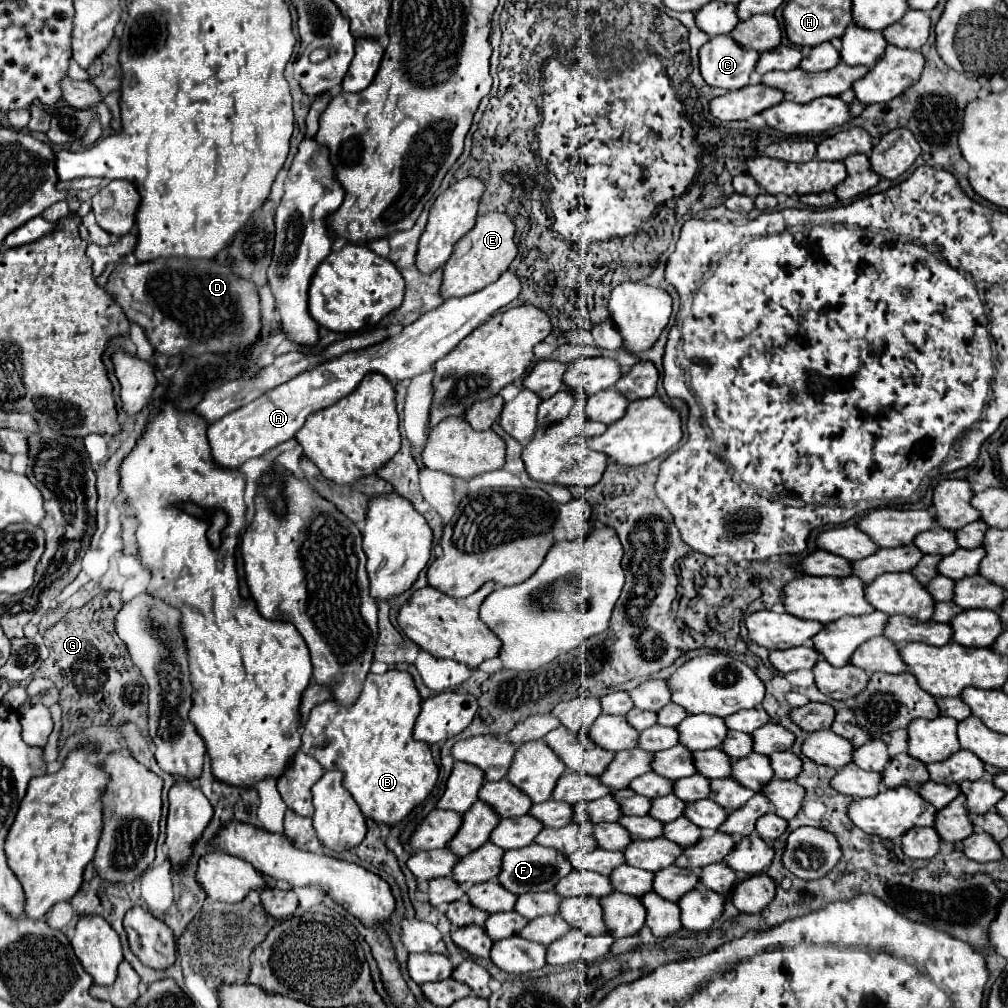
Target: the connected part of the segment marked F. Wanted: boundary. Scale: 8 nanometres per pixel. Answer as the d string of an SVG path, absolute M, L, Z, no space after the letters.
M531 843L529 847L521 847L521 849L513 849L513 851L505 853L499 881L505 889L509 889L517 895L529 893L529 891L553 891L557 881L563 879L565 875L569 875L571 871L573 871L573 865L569 863L567 855L563 855L561 851L555 851L553 847L543 847L543 845Z

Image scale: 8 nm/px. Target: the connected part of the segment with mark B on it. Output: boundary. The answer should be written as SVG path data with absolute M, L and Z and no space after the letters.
M369 673L363 693L353 707L345 709L335 701L325 701L311 711L303 725L301 749L313 755L325 769L337 767L345 773L345 787L367 819L393 827L427 799L439 777L429 745L417 743L411 737L419 707L421 697L409 673Z

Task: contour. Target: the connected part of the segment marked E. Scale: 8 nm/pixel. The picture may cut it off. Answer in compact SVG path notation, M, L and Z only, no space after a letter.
M489 211L485 215L479 215L475 227L457 241L451 259L443 267L445 271L441 285L443 297L445 299L461 297L497 281L499 275L511 265L511 261L517 255L517 245L513 241L513 235L515 235L515 225L509 215L499 211Z

